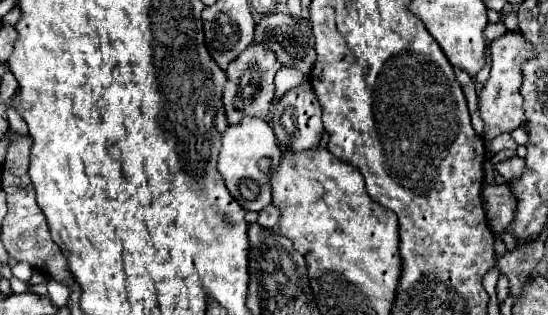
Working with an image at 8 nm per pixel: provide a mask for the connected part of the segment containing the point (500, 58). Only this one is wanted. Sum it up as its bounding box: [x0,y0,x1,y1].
[478,32,532,140]

